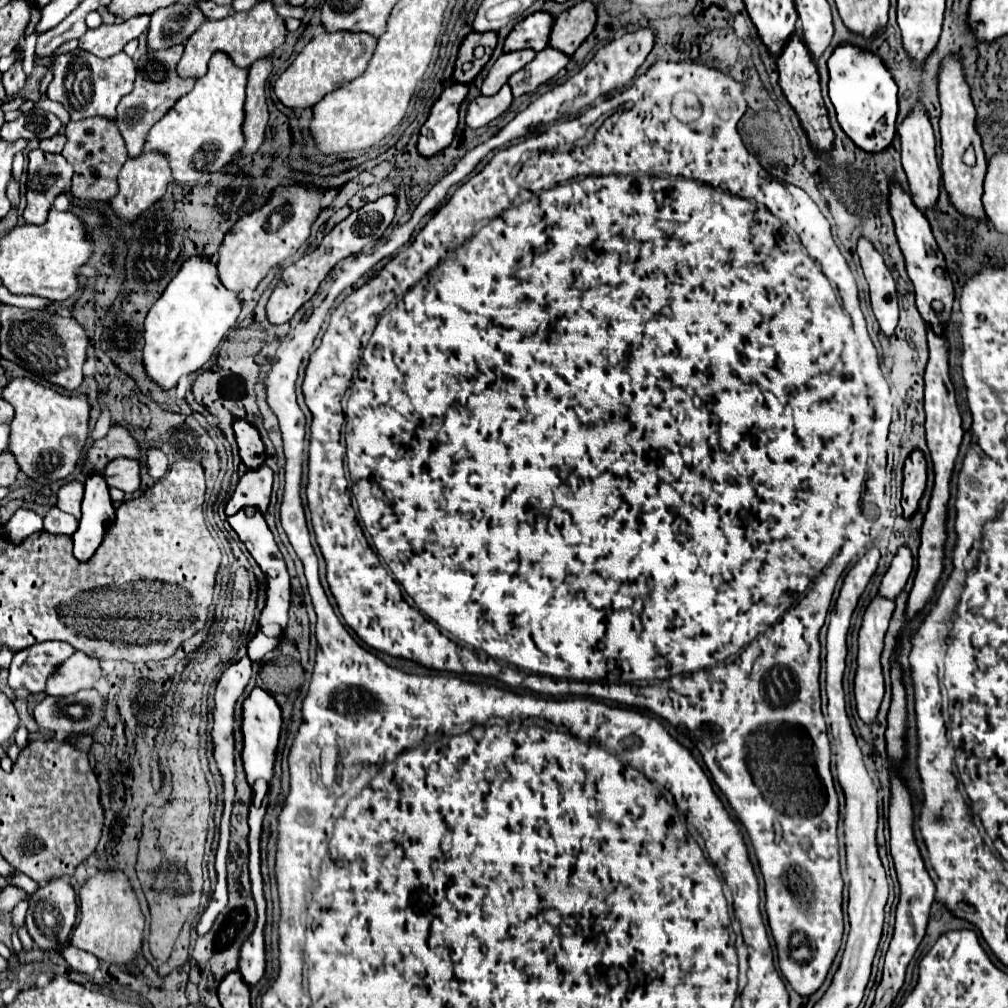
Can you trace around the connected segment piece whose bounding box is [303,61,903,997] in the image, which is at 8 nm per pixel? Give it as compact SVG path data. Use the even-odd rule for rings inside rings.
M657 61L653 63L643 75L637 75L633 79L633 85L629 89L625 89L623 93L615 93L613 97L609 99L603 99L599 103L595 103L593 107L589 107L585 113L577 115L575 119L571 121L563 121L563 123L553 123L551 127L547 127L547 131L543 131L541 135L537 137L529 137L525 141L521 141L519 145L511 145L507 149L501 149L493 155L493 159L477 173L473 175L465 185L461 185L453 197L427 221L427 225L419 231L419 235L413 239L413 243L403 249L401 253L397 253L397 257L393 257L379 273L377 277L369 279L363 287L359 287L357 291L353 291L351 295L347 295L339 305L337 309L331 313L331 319L329 319L329 327L323 335L323 341L321 345L311 353L311 359L309 359L309 365L305 369L305 381L303 381L303 397L305 397L305 405L309 407L313 419L311 419L311 437L309 437L309 483L307 483L307 503L309 503L309 511L311 511L311 521L313 521L313 531L315 531L315 537L317 537L317 543L321 547L321 553L323 553L323 559L327 563L327 583L333 585L335 577L343 577L343 583L351 583L351 593L333 593L335 601L337 601L337 607L345 619L345 623L361 637L361 641L365 641L371 649L377 649L377 651L383 651L383 653L389 653L393 657L403 657L403 659L409 659L409 661L415 661L427 669L433 669L433 671L447 671L447 673L455 673L455 675L475 675L475 677L491 677L491 679L497 679L509 687L527 687L529 691L533 693L541 693L541 695L547 695L547 697L565 697L565 695L581 695L581 697L595 697L595 699L605 699L605 701L615 701L615 703L621 703L621 705L629 705L629 707L637 707L637 709L647 709L647 711L653 711L653 705L661 705L661 717L667 719L669 723L671 721L679 721L679 725L685 725L691 733L699 733L697 735L697 741L703 745L699 747L701 749L701 755L703 755L703 761L707 765L707 769L711 771L711 777L713 781L723 789L723 793L727 795L731 807L735 809L735 813L739 815L741 823L745 825L749 837L751 837L751 843L755 847L755 853L759 857L759 865L761 865L761 873L763 873L763 879L765 879L765 897L767 897L767 917L769 917L769 927L771 927L771 933L775 937L775 943L777 943L777 959L779 959L779 969L781 973L785 975L785 979L789 981L789 985L801 995L801 997L809 997L813 995L825 981L829 969L831 969L831 963L835 959L835 955L839 953L839 947L841 947L841 939L843 939L844 933L844 921L843 921L843 911L841 911L841 891L843 891L844 882L841 879L841 871L839 871L839 845L837 845L837 821L839 821L839 799L837 799L837 793L835 793L835 787L833 787L833 777L837 784L837 767L836 769L829 769L829 763L835 765L835 747L833 747L833 733L831 733L831 721L829 721L829 713L827 716L824 716L821 713L821 696L820 696L820 683L819 683L819 674L821 671L821 663L819 661L819 655L821 655L821 645L819 645L819 631L825 623L827 616L827 611L829 610L829 603L831 603L831 595L833 595L833 589L835 589L835 583L837 579L841 577L841 573L845 571L845 567L857 559L860 554L864 554L867 549L871 548L873 541L877 534L889 534L889 529L891 529L891 507L890 507L890 494L886 492L886 486L888 477L886 477L886 459L899 459L899 467L901 467L901 457L897 457L901 451L895 449L893 451L893 445L887 441L887 433L889 433L889 421L887 421L887 413L877 413L879 409L873 405L873 395L871 393L871 387L865 387L865 377L861 375L861 363L859 363L859 353L857 353L857 347L855 347L855 337L861 337L861 339L869 339L869 333L867 333L867 327L865 327L865 317L859 309L859 297L857 297L857 285L855 285L855 279L849 271L849 265L845 261L845 257L841 255L841 251L837 249L833 237L831 237L831 229L829 229L829 221L823 217L823 213L819 211L819 207L813 203L813 199L799 187L795 185L787 185L777 181L775 177L769 179L769 173L759 165L759 161L745 149L743 145L743 139L737 131L737 123L739 119L743 117L743 113L747 111L747 103L745 103L745 97L743 97L743 87L741 83L737 83L733 77L717 71L717 69L711 69L707 65L701 65L701 63L677 63L677 61ZM681 91L691 91L697 95L699 103L701 103L701 117L697 121L691 121L691 123L681 123L673 117L671 113L671 103L673 103L673 97ZM831 281L835 283L841 299L843 299L843 307L839 305L837 301L837 295L835 295L835 289L831 287ZM389 305L397 305L397 321L377 321L377 317L381 317L381 313L389 307ZM351 386L351 395L349 395L349 401L347 401L347 411L344 413L344 408L341 407L341 399L345 395L345 391ZM346 443L347 443L347 463L349 463L349 473L351 473L351 491L357 499L357 509L359 509L359 515L361 515L361 521L363 521L363 527L369 531L369 535L373 537L373 543L375 543L375 549L379 551L379 555L383 557L383 561L387 563L387 567L391 569L385 569L379 561L379 557L373 553L373 549L369 547L359 523L357 523L357 517L355 517L355 511L351 507L351 495L349 495L349 481L345 476L344 462L346 458ZM405 477L411 477L415 479L415 485L409 489L413 499L409 499L409 503L405 503L405 509L399 509L401 505L401 497L405 497ZM813 581L813 587L809 589L809 593L797 601L797 605L791 607L791 603L807 589L807 585ZM787 609L787 617L785 619L779 619ZM759 629L767 629L763 633L757 635ZM827 725L831 733L831 749L829 749L829 739L827 739ZM791 867L803 867L809 875L811 875L811 881L813 881L813 893L809 899L805 897L797 897L793 895L785 881L783 881L783 875L787 871L791 871Z

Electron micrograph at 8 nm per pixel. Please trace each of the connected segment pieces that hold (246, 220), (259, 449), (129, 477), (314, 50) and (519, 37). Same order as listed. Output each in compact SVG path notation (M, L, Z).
M305 185L277 187L267 205L241 217L225 235L217 253L219 281L235 293L243 293L245 289L253 291L271 267L295 255L295 251L309 237L311 225L315 223L321 211L321 197L323 193L307 189Z
M235 421L233 431L235 431L237 445L239 445L241 461L251 469L263 465L265 451L263 451L263 441L261 441L257 429L245 421Z
M119 457L109 461L109 465L103 471L103 479L109 487L117 487L123 493L133 493L139 489L139 483L141 483L139 469L141 465L135 459Z
M321 33L317 39L305 45L305 49L295 57L295 61L275 81L273 89L277 99L289 109L315 107L327 93L357 79L365 71L365 65L369 63L375 45L377 39L365 33Z
M539 11L525 17L507 35L503 51L509 53L509 51L519 51L519 49L533 49L533 51L545 49L549 33L551 33L551 25L553 25L553 17L549 13Z

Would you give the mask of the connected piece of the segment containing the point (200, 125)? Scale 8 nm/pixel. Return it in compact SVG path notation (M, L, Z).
M215 53L205 77L197 79L193 91L181 97L181 101L177 101L177 105L151 127L143 153L155 151L165 155L169 159L173 179L179 183L199 181L203 175L225 169L245 141L241 133L245 119L245 85L247 71L237 69L225 53Z

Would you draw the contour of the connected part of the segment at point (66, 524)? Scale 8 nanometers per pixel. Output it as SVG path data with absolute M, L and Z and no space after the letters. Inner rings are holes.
M51 507L43 519L43 531L51 535L73 535L77 531L77 519L59 507Z

